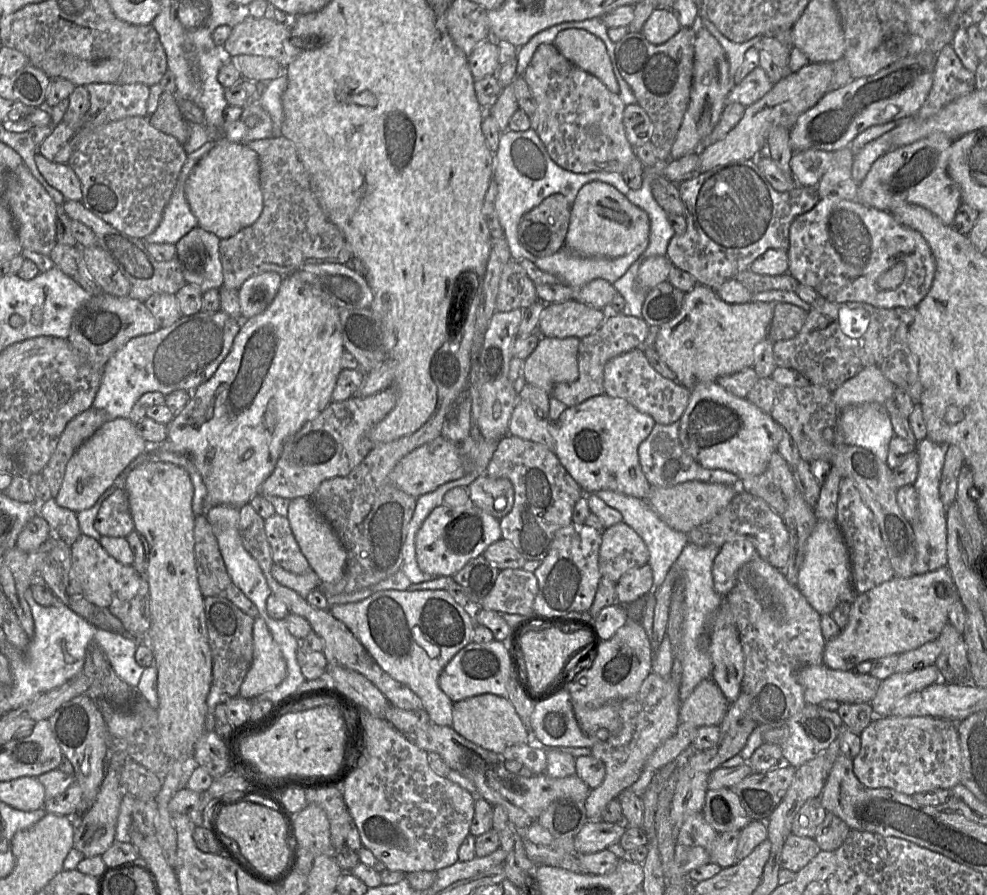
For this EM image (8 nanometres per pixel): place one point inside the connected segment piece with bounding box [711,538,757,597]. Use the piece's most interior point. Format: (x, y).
(733, 554)

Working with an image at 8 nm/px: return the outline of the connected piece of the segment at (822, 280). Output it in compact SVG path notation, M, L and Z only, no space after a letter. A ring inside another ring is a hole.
M823 198L811 210L793 220L787 253L787 272L799 283L813 288L825 300L861 302L885 309L916 307L929 292L936 268L931 249L921 233L900 224L889 211L840 198ZM896 263L905 266L903 281L894 290L880 289L878 278Z

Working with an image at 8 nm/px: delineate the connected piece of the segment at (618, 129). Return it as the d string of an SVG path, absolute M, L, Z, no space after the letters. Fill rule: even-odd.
M541 44L522 75L535 100L534 127L551 159L574 173L623 173L635 158L623 125L626 105L597 77L563 57L553 44Z

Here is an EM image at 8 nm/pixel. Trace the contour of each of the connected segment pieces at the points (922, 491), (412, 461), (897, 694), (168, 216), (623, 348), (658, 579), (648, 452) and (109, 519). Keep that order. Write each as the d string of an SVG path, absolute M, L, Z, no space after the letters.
M929 438L918 442L919 472L913 484L919 499L918 518L912 527L915 535L916 560L914 574L925 574L947 565L947 522L946 508L940 497L940 482L946 453L950 445L935 443Z
M440 435L403 457L391 471L390 480L405 493L413 497L419 497L464 475L465 467L458 444Z
M936 665L906 673L893 673L880 681L878 690L870 702L874 719L889 716L890 710L902 698L939 681L940 673Z
M210 140L199 149L188 154L177 179L173 194L163 211L161 222L154 232L143 239L146 247L149 243L176 244L189 231L198 226L198 221L191 212L185 197L184 188L193 167L214 145L215 140Z
M624 313L608 314L600 327L580 339L578 346L579 377L573 382L555 384L550 397L560 400L568 407L578 405L590 397L604 394L604 367L612 358L641 347L648 335L649 326L641 317Z
M600 490L594 493L610 507L621 512L623 522L629 525L644 541L649 553L647 564L651 568L653 579L650 591L654 591L662 584L670 568L688 543L686 533L669 527L645 499L636 498L612 490Z
M679 421L669 425L657 424L638 447L639 462L651 487L673 487L689 481L738 485L739 478L722 469L707 469L695 461L682 447L679 440Z
M117 488L103 501L94 528L101 536L109 537L127 537L135 530L128 494L124 488Z

